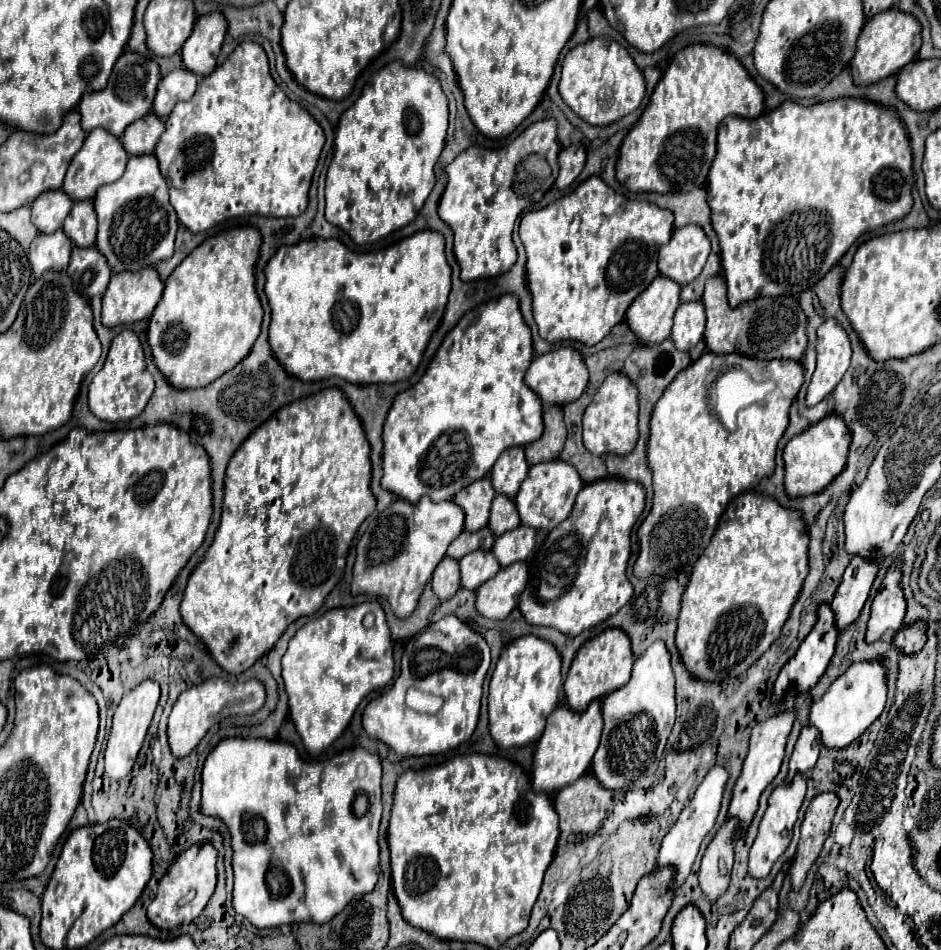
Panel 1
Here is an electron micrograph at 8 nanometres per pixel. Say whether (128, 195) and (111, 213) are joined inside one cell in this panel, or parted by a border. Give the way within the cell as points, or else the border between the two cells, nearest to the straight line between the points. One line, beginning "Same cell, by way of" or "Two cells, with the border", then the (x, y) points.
Same cell, by way of (117, 204)

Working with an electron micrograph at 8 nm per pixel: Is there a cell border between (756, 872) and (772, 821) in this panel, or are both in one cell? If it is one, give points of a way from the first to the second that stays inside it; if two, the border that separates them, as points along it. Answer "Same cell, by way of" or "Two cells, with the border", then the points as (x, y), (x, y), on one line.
Same cell, by way of (766, 826)

